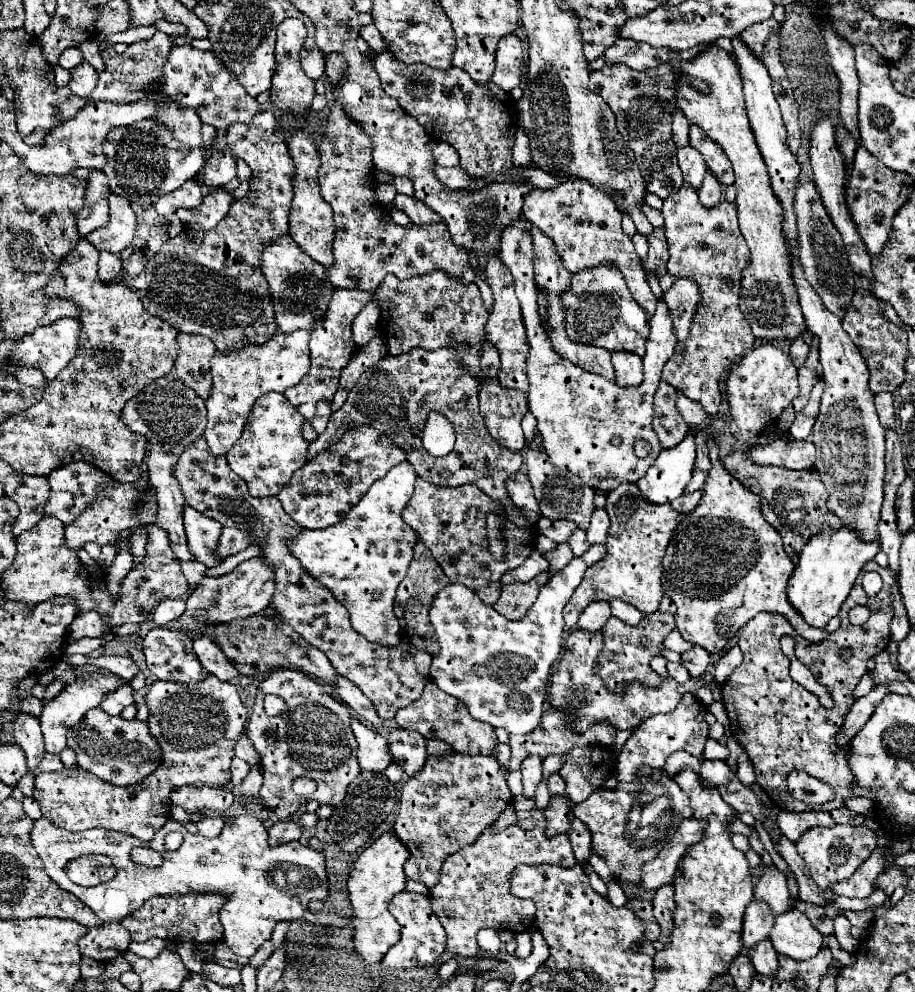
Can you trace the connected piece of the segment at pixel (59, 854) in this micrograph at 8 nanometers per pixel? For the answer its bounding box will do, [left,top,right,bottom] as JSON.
[32,814,328,956]

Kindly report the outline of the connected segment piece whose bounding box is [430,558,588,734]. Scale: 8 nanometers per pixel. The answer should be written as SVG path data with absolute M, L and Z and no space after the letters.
M572 558L556 576L552 576L540 588L540 594L532 604L532 610L528 610L528 614L518 622L510 622L494 608L480 604L480 598L472 596L472 592L468 592L468 588L464 588L462 584L448 584L444 590L440 590L436 602L432 602L430 608L430 620L440 644L440 656L432 660L430 668L432 682L436 682L436 686L442 692L456 696L460 702L464 702L468 712L476 716L476 720L480 722L492 724L494 728L500 726L510 734L528 734L536 730L542 716L546 680L552 664L560 658L562 652L562 634L564 634L562 608L582 582L586 568L588 564L582 558Z

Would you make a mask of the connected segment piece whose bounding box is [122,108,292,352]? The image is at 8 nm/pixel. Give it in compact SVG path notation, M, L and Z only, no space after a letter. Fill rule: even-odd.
M266 108L266 110L258 112L248 124L232 124L232 126L226 130L226 142L235 155L241 157L249 164L251 169L254 169L253 177L255 178L252 178L252 182L250 182L248 194L246 194L244 198L236 200L236 202L230 206L230 212L220 220L220 224L218 224L216 228L212 228L212 230L208 230L208 232L184 230L180 236L168 240L168 242L162 246L162 250L146 264L146 268L142 270L142 274L138 274L136 278L130 278L130 276L124 276L124 278L122 278L122 282L126 282L134 292L138 292L138 296L140 296L140 300L144 302L144 308L146 308L148 312L152 312L154 316L160 316L162 320L168 320L168 324L172 324L172 326L178 328L180 332L192 332L192 334L208 336L208 338L216 344L218 352L240 350L240 348L244 348L244 344L264 344L264 342L268 342L268 340L276 334L276 330L278 330L278 324L276 324L276 318L274 318L274 308L272 308L270 288L266 286L266 278L264 278L264 274L262 274L262 258L260 258L260 256L262 256L262 250L264 250L268 244L272 244L272 240L276 240L276 238L288 234L288 212L290 212L290 202L292 202L292 158L290 158L290 154L288 154L288 136L284 134L284 130L282 130L282 126L280 126L280 122L278 122L274 110Z

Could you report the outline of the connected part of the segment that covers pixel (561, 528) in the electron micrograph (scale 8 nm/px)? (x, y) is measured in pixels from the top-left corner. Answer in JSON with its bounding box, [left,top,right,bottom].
[538,518,578,544]

